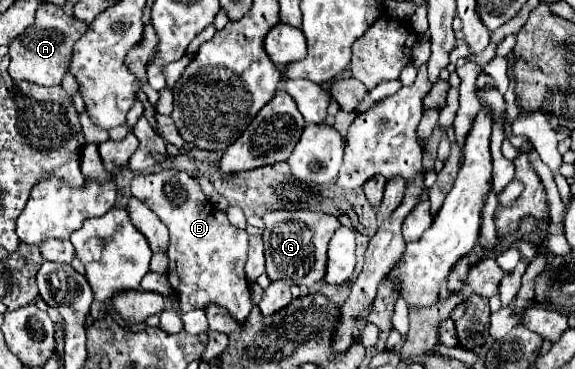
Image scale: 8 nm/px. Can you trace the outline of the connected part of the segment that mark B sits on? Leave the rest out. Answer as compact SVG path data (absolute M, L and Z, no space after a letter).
M177 169L161 173L137 175L131 181L131 195L153 209L169 229L169 283L177 293L181 313L203 309L207 303L219 303L243 323L253 301L249 281L245 277L247 261L247 233L229 223L225 213L211 209L197 181Z

